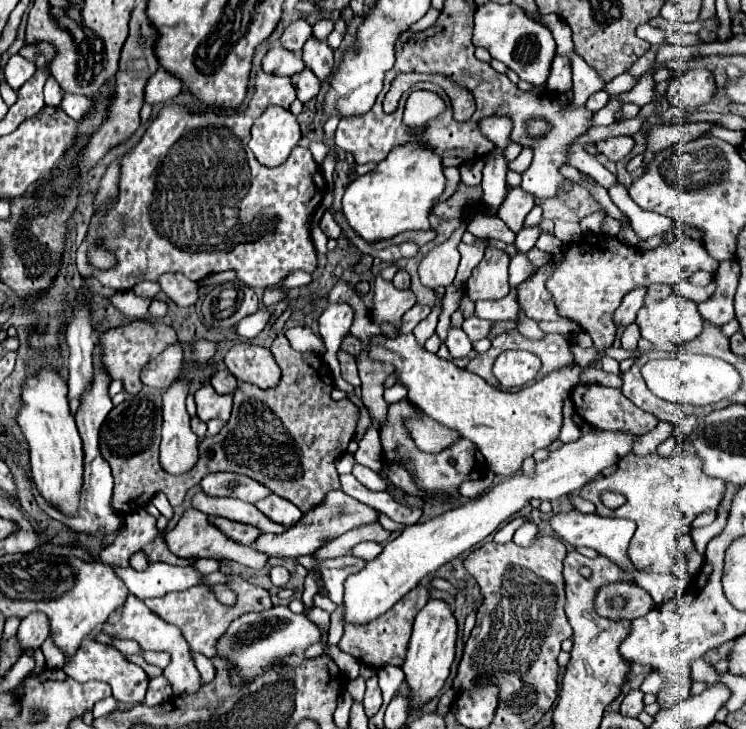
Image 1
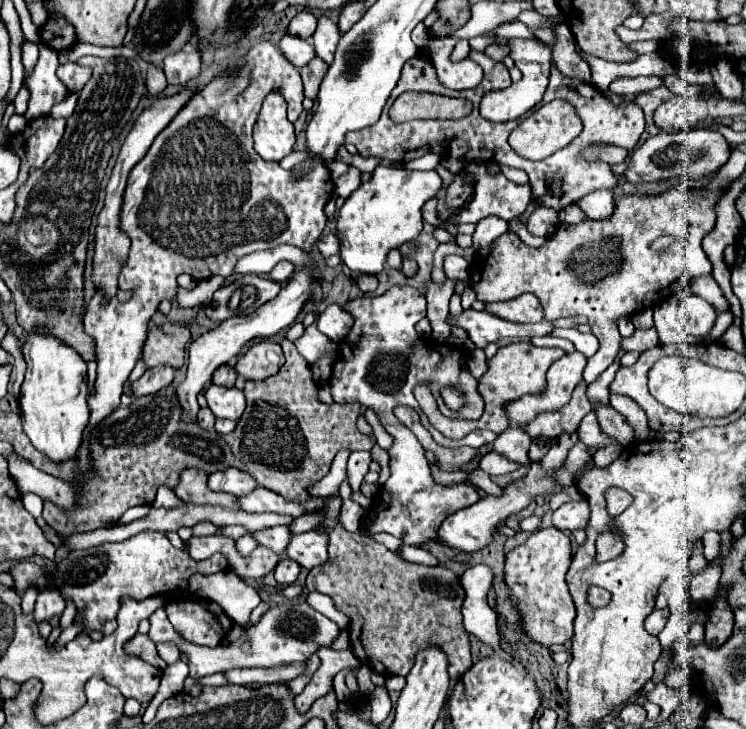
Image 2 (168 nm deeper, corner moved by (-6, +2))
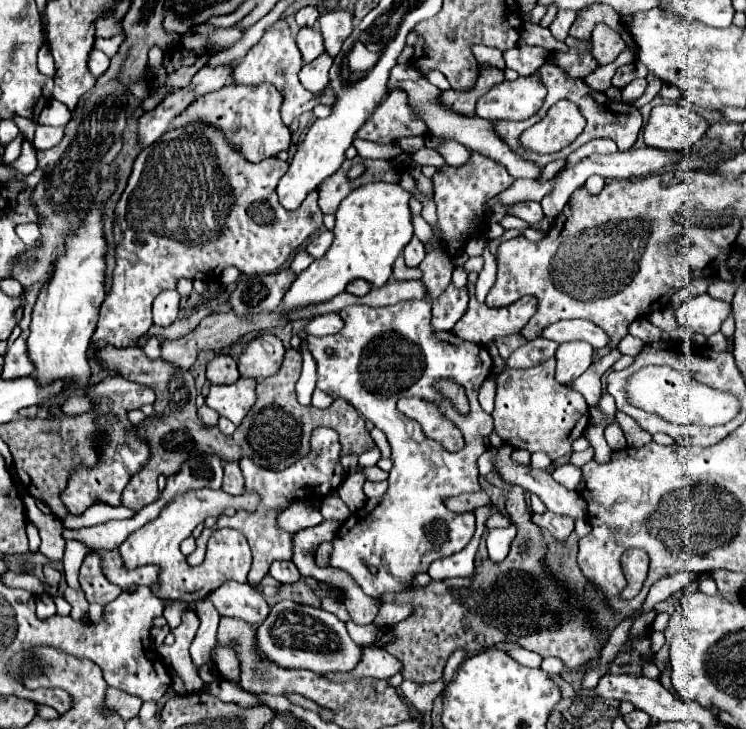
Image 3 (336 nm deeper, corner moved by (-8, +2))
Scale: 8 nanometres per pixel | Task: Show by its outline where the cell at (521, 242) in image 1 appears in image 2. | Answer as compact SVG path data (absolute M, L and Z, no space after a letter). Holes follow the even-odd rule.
M538 204L534 208L534 212L528 216L526 226L532 234L548 238L548 234L552 234L552 230L556 230L556 224L558 224L558 212L554 208Z

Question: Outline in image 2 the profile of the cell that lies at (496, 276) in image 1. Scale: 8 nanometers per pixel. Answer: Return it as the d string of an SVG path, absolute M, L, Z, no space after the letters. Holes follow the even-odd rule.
M678 184L658 196L618 196L612 216L608 216L606 220L586 218L580 224L560 224L540 248L530 248L514 232L506 232L496 238L492 246L480 252L480 278L474 282L478 300L500 302L516 298L524 292L532 292L536 294L536 298L540 298L544 318L550 322L576 314L586 316L592 334L600 340L598 352L588 358L588 366L584 370L584 380L586 384L590 384L614 362L620 352L622 336L616 326L616 320L620 316L636 314L644 300L657 300L660 304L670 294L686 288L690 280L712 272L712 264L702 250L702 238L714 228L716 204L728 188L730 184L720 192L712 192L708 186L696 188ZM662 234L670 234L682 240L680 248L672 248L666 254L654 254L650 250L650 244ZM610 238L614 238L616 242L608 244ZM618 254L622 258L620 266L616 264ZM570 256L594 258L592 262L586 262L582 266L582 274L578 276L568 266Z

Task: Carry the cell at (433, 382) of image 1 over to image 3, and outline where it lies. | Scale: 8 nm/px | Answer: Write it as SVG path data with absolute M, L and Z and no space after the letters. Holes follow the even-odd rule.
M564 342L556 350L558 382L570 384L592 364L592 346L588 342Z

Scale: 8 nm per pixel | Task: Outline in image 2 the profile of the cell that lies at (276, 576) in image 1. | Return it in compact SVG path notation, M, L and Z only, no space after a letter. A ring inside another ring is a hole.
M282 558L274 568L274 576L278 584L294 584L294 580L298 578L298 572L300 572L300 564L292 558Z

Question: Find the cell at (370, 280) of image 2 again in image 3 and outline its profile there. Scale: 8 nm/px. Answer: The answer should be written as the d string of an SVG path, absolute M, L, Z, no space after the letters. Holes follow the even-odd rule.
M356 278L354 282L350 282L350 284L346 286L346 292L356 294L356 296L364 296L364 294L368 294L370 290L372 290L372 286L370 286L366 280L362 280L362 278Z

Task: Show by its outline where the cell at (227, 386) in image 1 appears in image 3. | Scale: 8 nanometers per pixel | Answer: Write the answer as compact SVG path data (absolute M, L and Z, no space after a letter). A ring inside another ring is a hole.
M226 354L226 356L216 356L214 360L208 362L206 376L212 384L234 384L240 374L238 374L238 364Z

